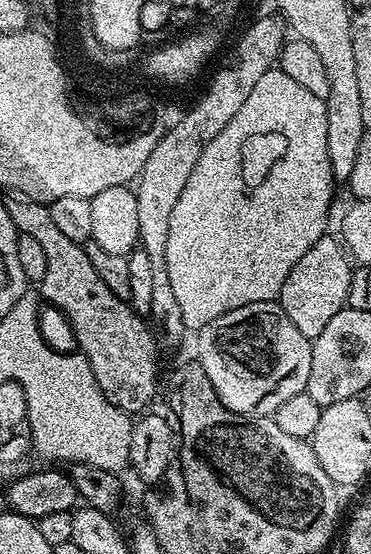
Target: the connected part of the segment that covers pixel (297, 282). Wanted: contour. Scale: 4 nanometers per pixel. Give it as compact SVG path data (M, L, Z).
M325 233L321 239L314 241L314 245L310 245L310 249L306 249L298 265L290 269L278 302L286 317L290 317L290 321L294 321L295 327L308 339L316 339L318 333L322 333L328 322L346 306L352 268L349 252L342 246L341 240L336 237L331 239L331 234Z

